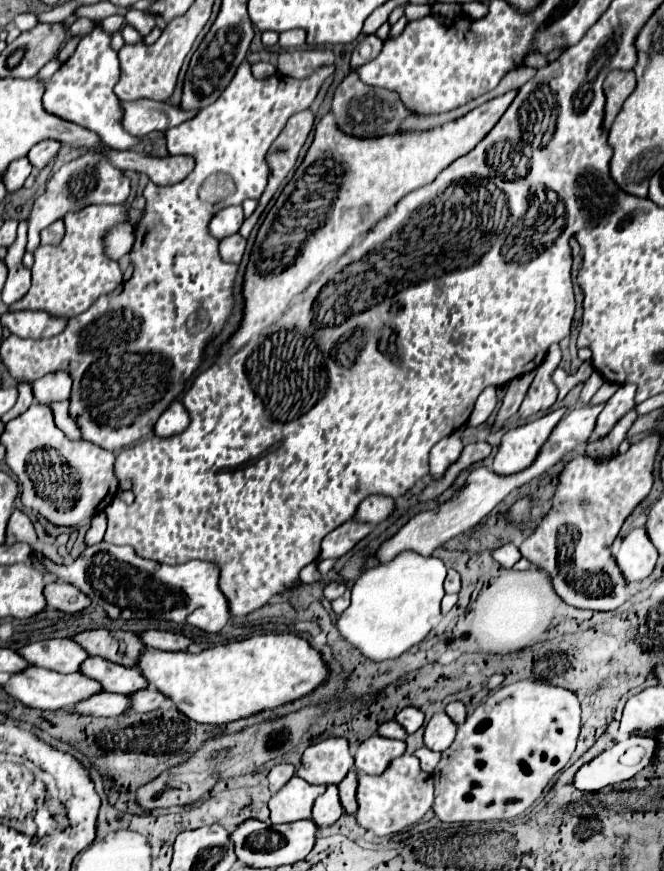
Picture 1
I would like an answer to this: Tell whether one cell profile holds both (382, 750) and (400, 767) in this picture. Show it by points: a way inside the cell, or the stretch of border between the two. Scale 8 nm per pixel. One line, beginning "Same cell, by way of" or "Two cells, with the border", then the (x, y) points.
Two cells, with the border (356, 770), (363, 771), (368, 775), (380, 775), (380, 773), (383, 773), (388, 768), (392, 759), (401, 757), (405, 753)

